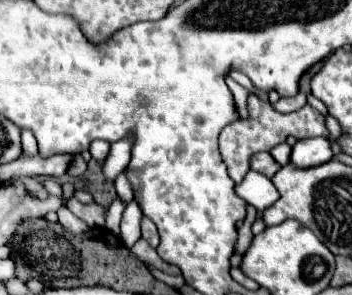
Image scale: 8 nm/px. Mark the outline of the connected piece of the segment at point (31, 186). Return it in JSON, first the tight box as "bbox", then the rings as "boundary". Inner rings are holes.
{"bbox":[19,177,49,200],"boundary":[[[19,177],[19,179],[21,182],[25,182],[25,186],[27,186],[27,190],[29,190],[29,192],[33,192],[35,196],[39,196],[41,200],[45,200],[45,198],[49,196],[49,192],[47,192],[47,190],[45,190],[45,188],[39,184],[39,180],[37,180],[37,178]]]}

